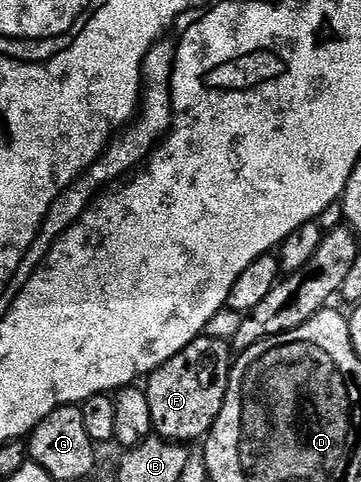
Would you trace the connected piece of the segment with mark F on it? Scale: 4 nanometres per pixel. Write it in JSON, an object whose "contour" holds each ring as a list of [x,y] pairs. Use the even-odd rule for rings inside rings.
{"contour":[[[202,334],[183,352],[151,372],[146,380],[146,391],[155,435],[177,442],[200,442],[207,437],[226,398],[230,367],[228,352],[230,348],[225,341]]]}

